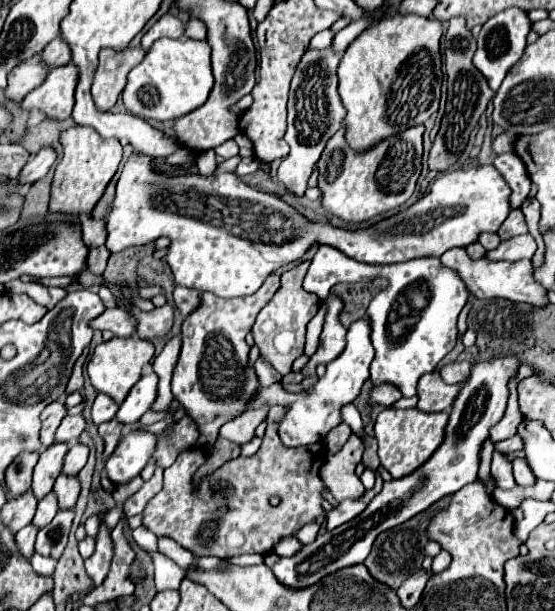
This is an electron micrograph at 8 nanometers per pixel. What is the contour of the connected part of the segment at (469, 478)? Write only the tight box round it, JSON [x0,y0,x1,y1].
[272,357,520,589]

